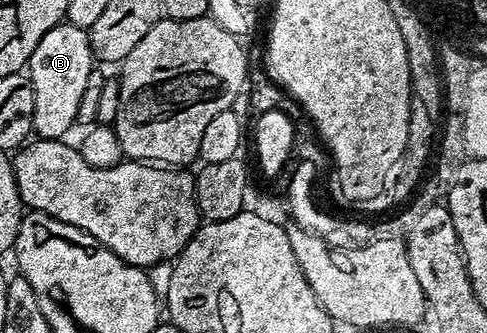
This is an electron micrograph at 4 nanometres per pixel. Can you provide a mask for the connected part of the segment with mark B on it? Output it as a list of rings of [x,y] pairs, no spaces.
[[[63,22],[52,30],[48,30],[48,34],[44,34],[44,38],[40,38],[36,50],[32,50],[28,65],[28,75],[36,98],[36,106],[32,106],[32,126],[35,137],[44,140],[61,140],[69,137],[70,127],[75,127],[78,119],[80,98],[84,95],[88,74],[95,66],[94,52],[90,49],[90,33],[87,29],[77,28]]]

